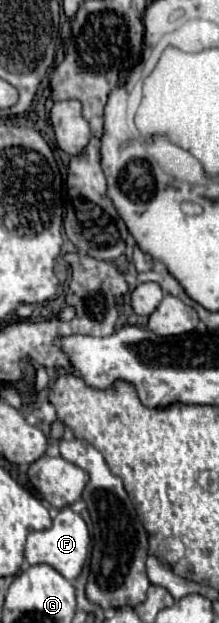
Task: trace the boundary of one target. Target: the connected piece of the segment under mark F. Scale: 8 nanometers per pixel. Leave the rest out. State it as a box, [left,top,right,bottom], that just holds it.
[25,507,89,581]

